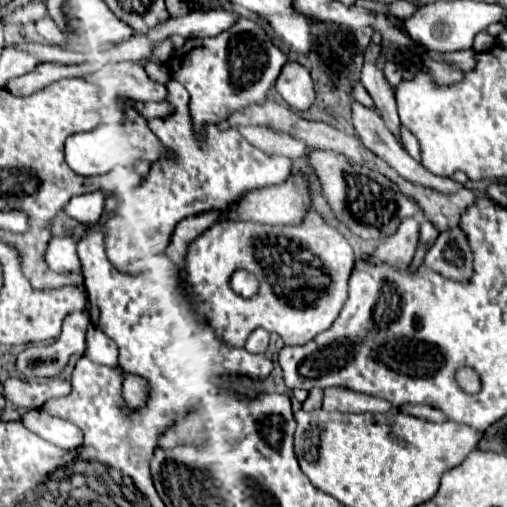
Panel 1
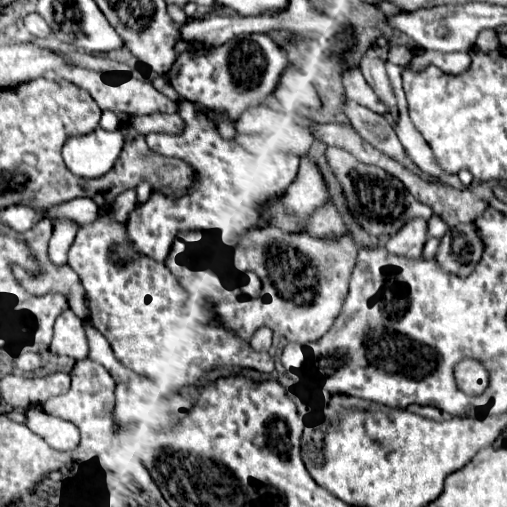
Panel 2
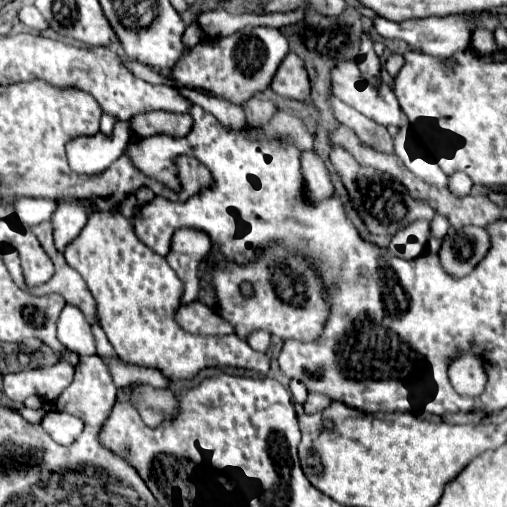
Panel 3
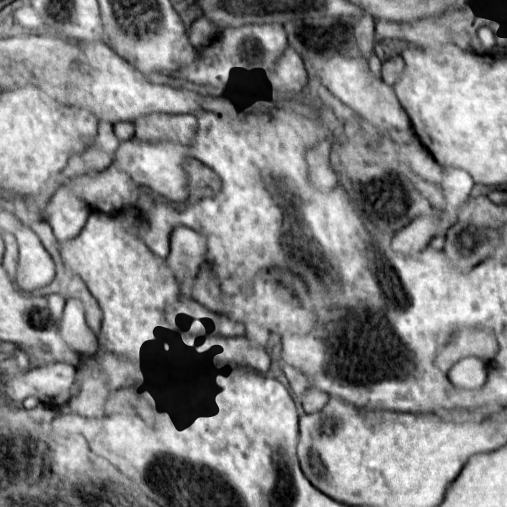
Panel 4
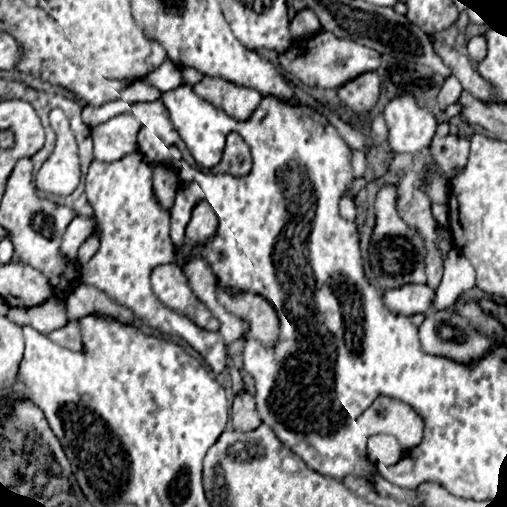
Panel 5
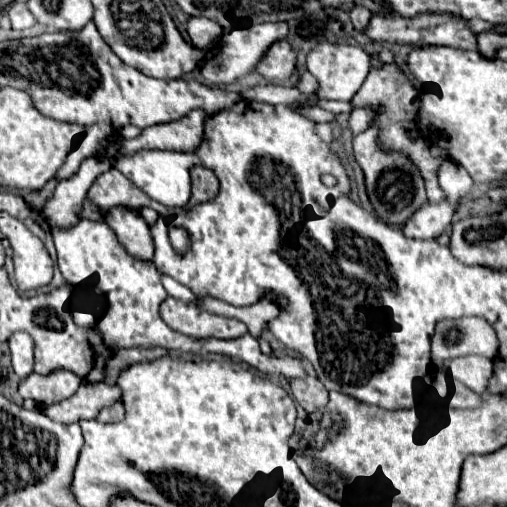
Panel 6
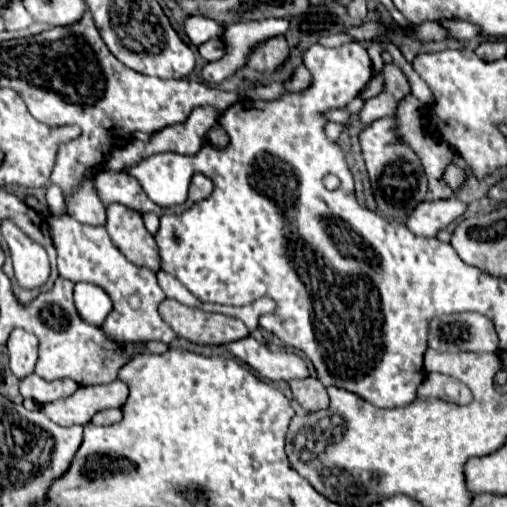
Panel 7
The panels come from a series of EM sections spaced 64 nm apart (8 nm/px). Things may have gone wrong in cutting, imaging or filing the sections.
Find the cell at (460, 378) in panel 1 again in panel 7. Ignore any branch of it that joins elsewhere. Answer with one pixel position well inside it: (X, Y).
(422, 451)

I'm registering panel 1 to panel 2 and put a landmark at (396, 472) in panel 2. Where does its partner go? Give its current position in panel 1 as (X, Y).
(392, 471)

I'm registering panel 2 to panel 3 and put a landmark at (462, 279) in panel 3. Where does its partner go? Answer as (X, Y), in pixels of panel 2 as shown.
(464, 274)

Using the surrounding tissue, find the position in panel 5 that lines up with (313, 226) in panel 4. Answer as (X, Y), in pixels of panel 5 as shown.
(312, 247)

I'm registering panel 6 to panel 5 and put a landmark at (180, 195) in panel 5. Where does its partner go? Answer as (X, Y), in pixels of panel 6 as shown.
(150, 230)

